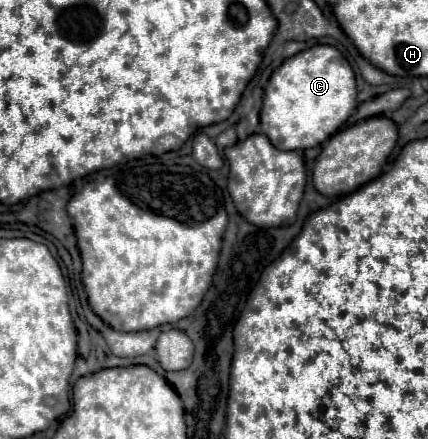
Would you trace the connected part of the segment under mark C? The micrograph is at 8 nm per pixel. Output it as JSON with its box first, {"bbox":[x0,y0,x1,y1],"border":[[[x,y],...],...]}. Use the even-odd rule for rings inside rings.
{"bbox":[260,44,356,150],"border":[[[316,44],[288,58],[268,80],[260,130],[278,150],[306,150],[326,142],[356,108],[356,80],[338,48]]]}

